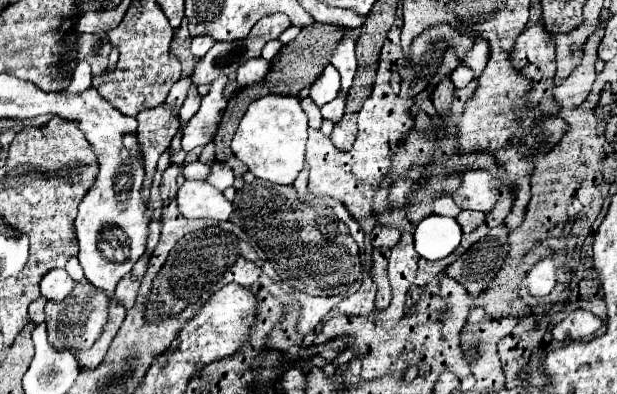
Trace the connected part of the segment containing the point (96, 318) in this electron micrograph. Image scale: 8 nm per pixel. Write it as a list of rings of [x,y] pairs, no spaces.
[[[76,282],[74,290],[62,302],[46,302],[46,328],[50,344],[58,350],[90,348],[102,334],[102,326],[106,326],[106,306],[110,306],[108,294],[94,290],[90,282]]]

